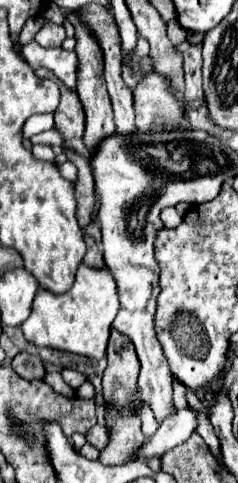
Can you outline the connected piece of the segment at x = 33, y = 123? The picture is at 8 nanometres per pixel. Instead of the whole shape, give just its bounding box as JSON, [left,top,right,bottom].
[24,114,54,138]

